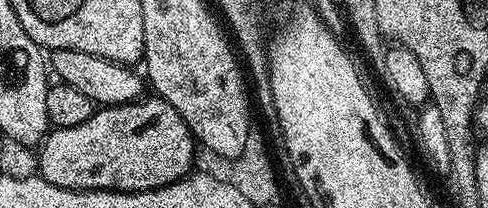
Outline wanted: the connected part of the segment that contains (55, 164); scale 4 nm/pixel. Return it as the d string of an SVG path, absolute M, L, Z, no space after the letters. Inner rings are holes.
M143 97L133 103L122 103L119 107L99 106L94 115L80 125L54 127L40 144L36 171L44 181L73 191L151 191L172 185L191 174L194 147L194 134L188 125L184 125L184 117L176 113L168 101Z

